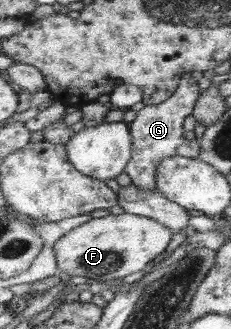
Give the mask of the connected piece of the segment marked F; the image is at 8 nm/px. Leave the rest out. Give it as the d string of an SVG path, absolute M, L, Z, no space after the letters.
M124 212L121 215L111 215L91 219L85 225L66 233L55 244L57 265L60 271L77 277L86 277L93 282L121 279L141 269L156 260L157 255L164 253L173 239L174 231L158 220L133 215Z

